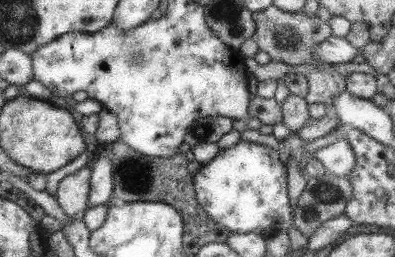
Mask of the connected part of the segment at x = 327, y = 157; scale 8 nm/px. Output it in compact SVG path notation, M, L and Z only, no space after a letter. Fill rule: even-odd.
M347 138L317 149L313 152L313 159L332 176L345 177L354 168L354 153L348 146Z

